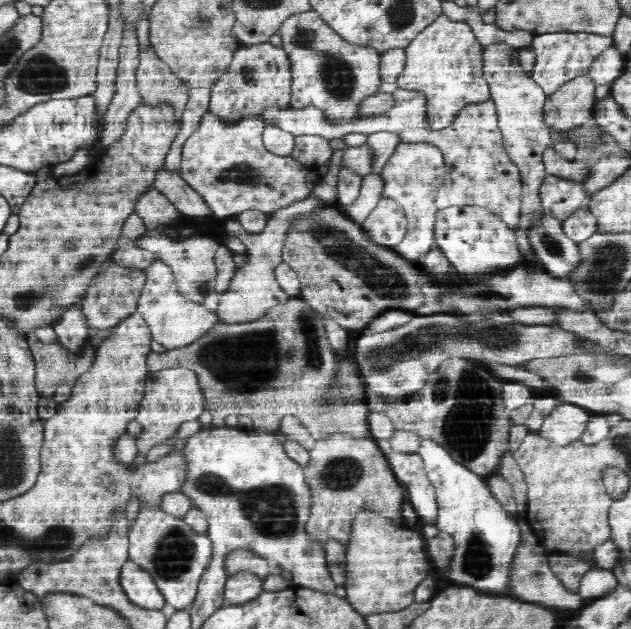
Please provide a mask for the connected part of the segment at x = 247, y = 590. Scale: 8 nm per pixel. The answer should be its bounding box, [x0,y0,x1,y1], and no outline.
[224,570,263,606]

